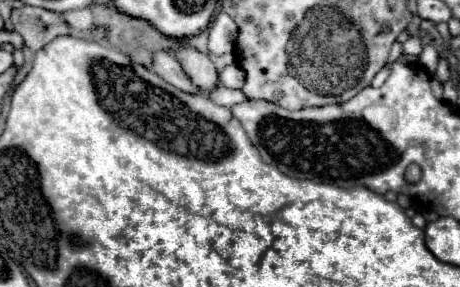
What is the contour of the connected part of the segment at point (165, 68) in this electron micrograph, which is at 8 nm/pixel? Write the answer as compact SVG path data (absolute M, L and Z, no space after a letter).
M159 50L159 52L153 54L151 70L153 70L157 76L161 76L165 82L173 84L175 88L179 88L179 90L183 90L183 92L203 94L203 92L199 92L199 88L195 88L195 86L191 84L191 80L187 80L187 74L183 72L183 68L179 68L179 62L177 62L171 54L167 54L167 52L163 52L163 50Z

